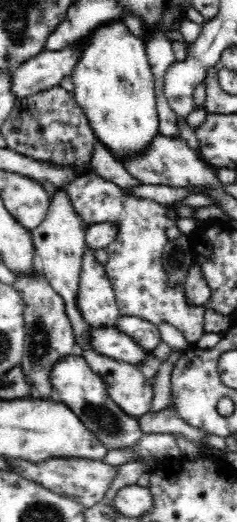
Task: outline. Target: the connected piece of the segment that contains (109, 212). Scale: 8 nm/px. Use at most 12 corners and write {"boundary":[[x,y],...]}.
{"boundary":[[89,170],[65,188],[85,223],[119,228],[103,263],[119,315],[192,347],[206,307],[172,284],[165,207]]}

